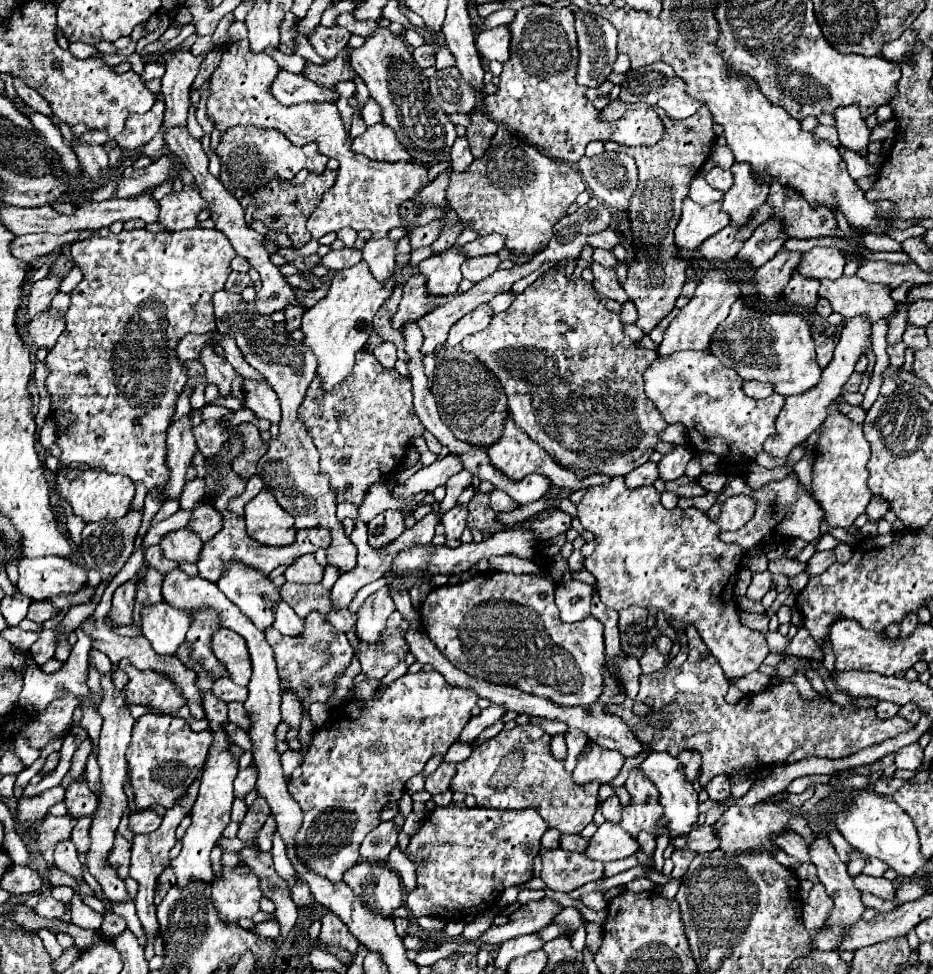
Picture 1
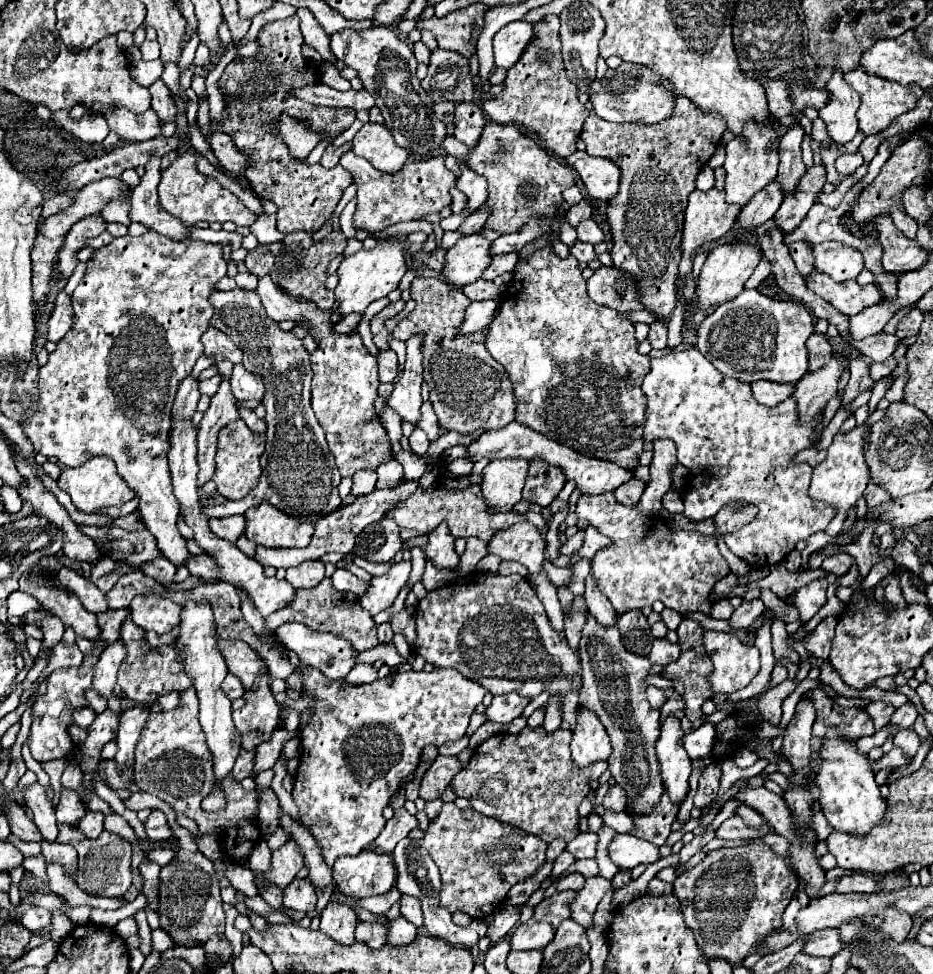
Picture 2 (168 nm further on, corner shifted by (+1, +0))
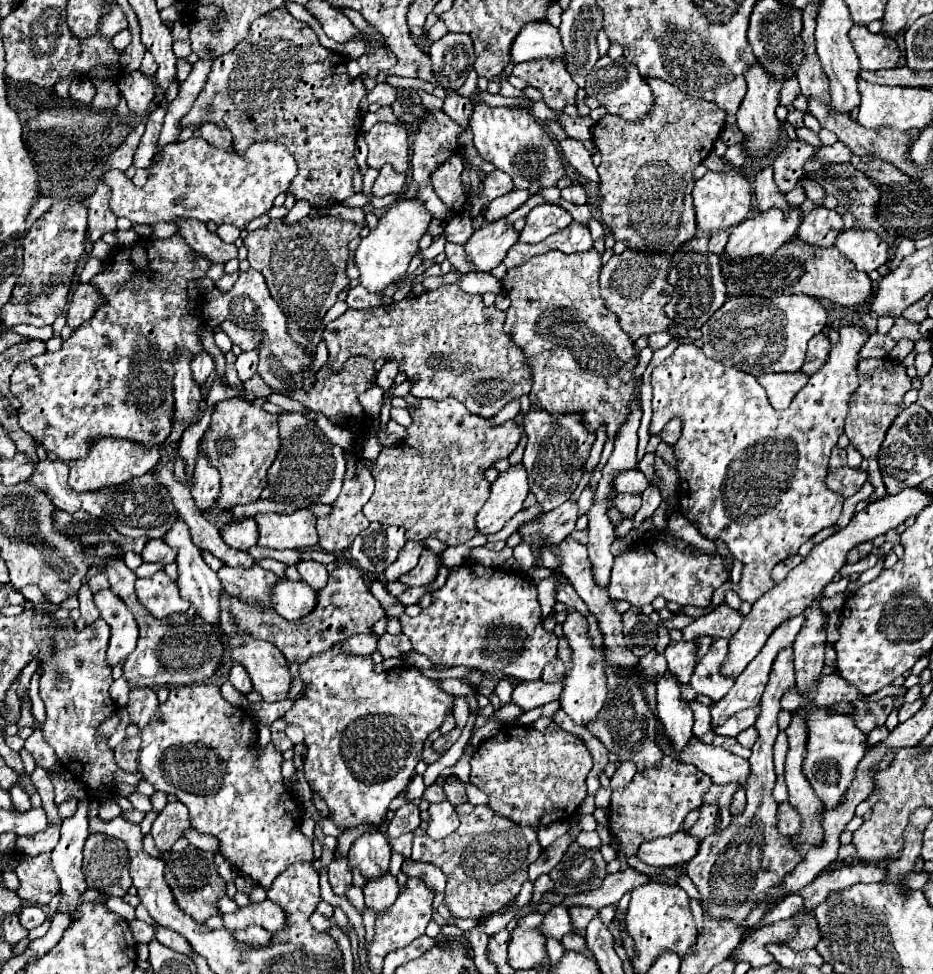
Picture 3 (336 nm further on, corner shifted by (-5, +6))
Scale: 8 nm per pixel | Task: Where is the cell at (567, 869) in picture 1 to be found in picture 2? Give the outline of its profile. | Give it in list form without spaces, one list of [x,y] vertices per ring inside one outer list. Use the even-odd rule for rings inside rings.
[[[599,875],[586,879],[584,887],[577,891],[574,902],[570,904],[572,918],[584,928],[590,928],[592,914],[596,912],[598,902],[602,900],[610,886],[611,881]]]

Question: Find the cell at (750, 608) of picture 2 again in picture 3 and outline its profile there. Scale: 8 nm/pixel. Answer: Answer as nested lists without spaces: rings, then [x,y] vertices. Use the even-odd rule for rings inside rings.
[[[726,604],[718,606],[710,614],[694,620],[686,628],[682,628],[682,640],[696,640],[700,636],[710,636],[712,640],[718,638],[732,638],[732,634],[740,628],[744,616],[738,610],[728,608]]]

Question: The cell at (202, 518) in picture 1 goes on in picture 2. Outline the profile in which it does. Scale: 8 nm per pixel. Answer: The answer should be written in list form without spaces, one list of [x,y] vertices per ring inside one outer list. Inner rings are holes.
[[[226,516],[226,518],[212,518],[210,530],[224,540],[236,542],[238,536],[244,532],[244,516]]]

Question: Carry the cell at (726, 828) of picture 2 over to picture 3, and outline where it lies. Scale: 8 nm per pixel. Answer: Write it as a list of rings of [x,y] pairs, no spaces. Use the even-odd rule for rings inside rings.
[[[788,802],[778,806],[778,830],[784,836],[798,836],[802,832],[802,818]]]

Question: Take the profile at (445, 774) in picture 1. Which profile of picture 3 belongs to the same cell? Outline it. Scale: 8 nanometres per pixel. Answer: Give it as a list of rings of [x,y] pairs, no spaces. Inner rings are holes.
[[[432,784],[430,788],[426,788],[426,790],[424,790],[424,794],[422,794],[422,800],[428,800],[430,804],[434,804],[434,802],[444,802],[444,800],[446,800],[446,794],[444,794],[442,786],[438,786],[438,784]]]

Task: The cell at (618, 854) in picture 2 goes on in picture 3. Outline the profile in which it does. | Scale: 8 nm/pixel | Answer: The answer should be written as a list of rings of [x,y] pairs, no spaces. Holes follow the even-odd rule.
[[[676,832],[666,838],[644,842],[644,846],[640,846],[638,850],[638,858],[654,868],[668,868],[690,862],[696,856],[698,846],[700,846],[698,838],[686,832]]]

